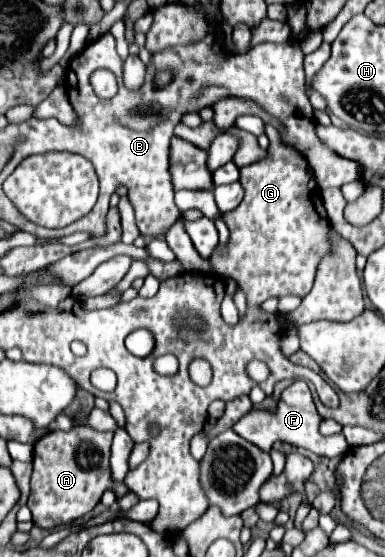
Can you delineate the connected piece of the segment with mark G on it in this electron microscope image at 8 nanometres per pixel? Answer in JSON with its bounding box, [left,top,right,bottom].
[210,127,332,307]

